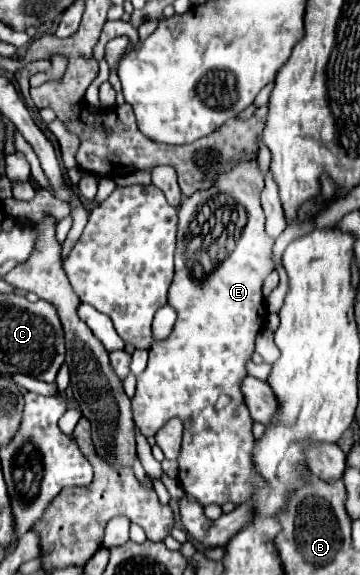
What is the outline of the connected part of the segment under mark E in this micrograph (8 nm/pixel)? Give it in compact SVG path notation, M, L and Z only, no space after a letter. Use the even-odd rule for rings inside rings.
M257 162L253 164L241 164L241 168L233 168L221 184L215 184L211 190L197 192L193 198L185 198L179 212L179 232L177 232L177 250L175 250L175 278L169 288L169 304L177 310L177 322L173 326L173 332L159 342L153 342L153 348L149 348L149 362L145 372L137 378L137 392L131 400L133 404L133 420L141 434L155 436L157 430L161 430L167 420L179 418L183 422L183 446L179 456L179 482L191 498L195 498L201 506L209 504L243 504L251 498L253 492L253 466L249 464L249 448L253 448L253 434L251 434L251 416L243 402L239 384L245 372L245 362L249 360L249 354L255 350L255 336L263 328L265 322L265 302L261 294L261 284L265 276L273 270L273 264L269 260L273 240L265 234L265 216L259 202L259 194L263 190L263 176L257 170ZM227 194L237 204L241 204L247 210L247 224L243 228L241 238L237 240L237 248L220 262L213 271L213 276L197 288L193 280L189 280L189 272L185 272L185 235L189 225L193 222L193 216L197 216L197 208L201 204L207 204L215 196Z

